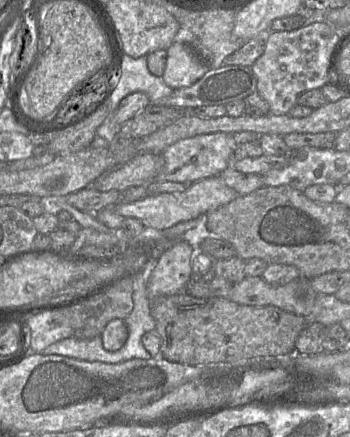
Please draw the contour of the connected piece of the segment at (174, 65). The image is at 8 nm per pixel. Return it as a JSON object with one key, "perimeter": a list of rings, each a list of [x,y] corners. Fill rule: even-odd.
{"perimeter":[[[173,42],[167,49],[162,78],[172,89],[178,89],[193,85],[210,69],[190,45]]]}

